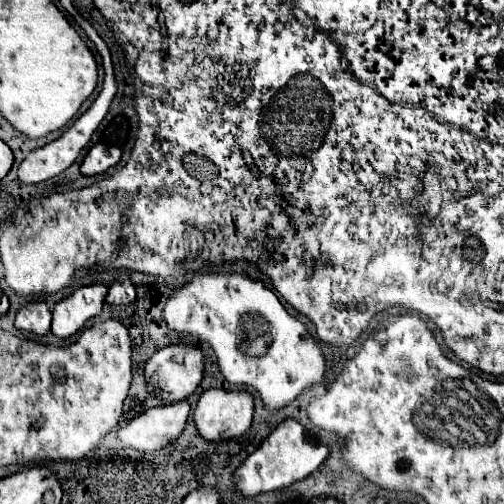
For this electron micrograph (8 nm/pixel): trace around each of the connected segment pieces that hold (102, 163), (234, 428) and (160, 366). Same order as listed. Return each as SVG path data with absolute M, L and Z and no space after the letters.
M97 143L89 149L89 153L85 155L83 163L81 163L81 173L83 175L97 175L107 171L109 167L117 165L121 159L121 149L117 145L105 145L105 143Z
M207 389L195 409L195 425L203 439L221 441L243 435L253 421L253 395L249 391Z
M169 345L159 349L145 365L145 381L149 391L167 403L187 399L203 379L203 351L193 345Z

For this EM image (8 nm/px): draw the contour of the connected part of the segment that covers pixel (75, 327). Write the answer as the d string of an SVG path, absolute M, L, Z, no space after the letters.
M93 283L79 287L69 297L57 301L53 307L53 335L63 339L75 335L87 319L101 313L105 295L107 287L103 283Z

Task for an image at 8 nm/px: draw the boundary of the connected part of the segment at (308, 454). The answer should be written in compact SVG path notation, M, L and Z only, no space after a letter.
M285 419L281 421L271 435L257 447L255 453L251 453L243 465L235 471L235 483L237 489L243 495L259 495L265 491L283 489L295 481L301 481L315 473L319 465L323 465L329 459L329 445L325 441L315 441L307 437L307 429L297 419Z

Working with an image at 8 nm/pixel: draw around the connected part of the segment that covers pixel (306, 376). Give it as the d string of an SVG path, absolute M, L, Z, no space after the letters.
M199 273L193 277L193 281L181 285L165 303L165 309L163 309L163 315L165 315L165 321L167 325L173 329L173 331L179 331L179 333L191 333L191 335L197 335L201 337L203 341L209 341L209 345L215 349L217 353L217 363L219 363L219 369L223 373L223 377L229 381L229 383L241 383L241 385L247 385L247 387L253 387L259 391L263 403L273 411L273 409L281 409L285 405L289 405L303 389L307 389L309 385L313 383L319 383L323 379L323 373L325 373L325 357L323 357L323 351L319 347L319 343L309 335L305 323L301 323L297 317L293 317L283 305L281 301L277 299L277 295L273 291L269 291L261 281L253 281L241 273Z

